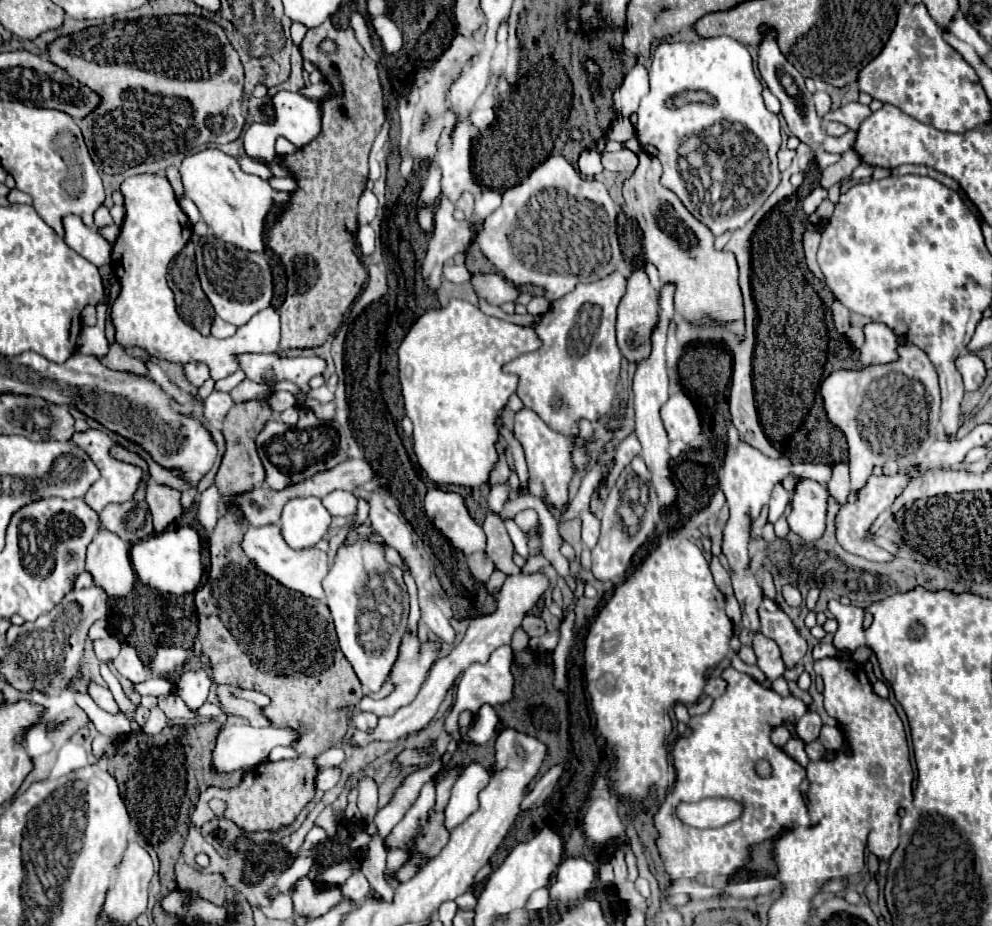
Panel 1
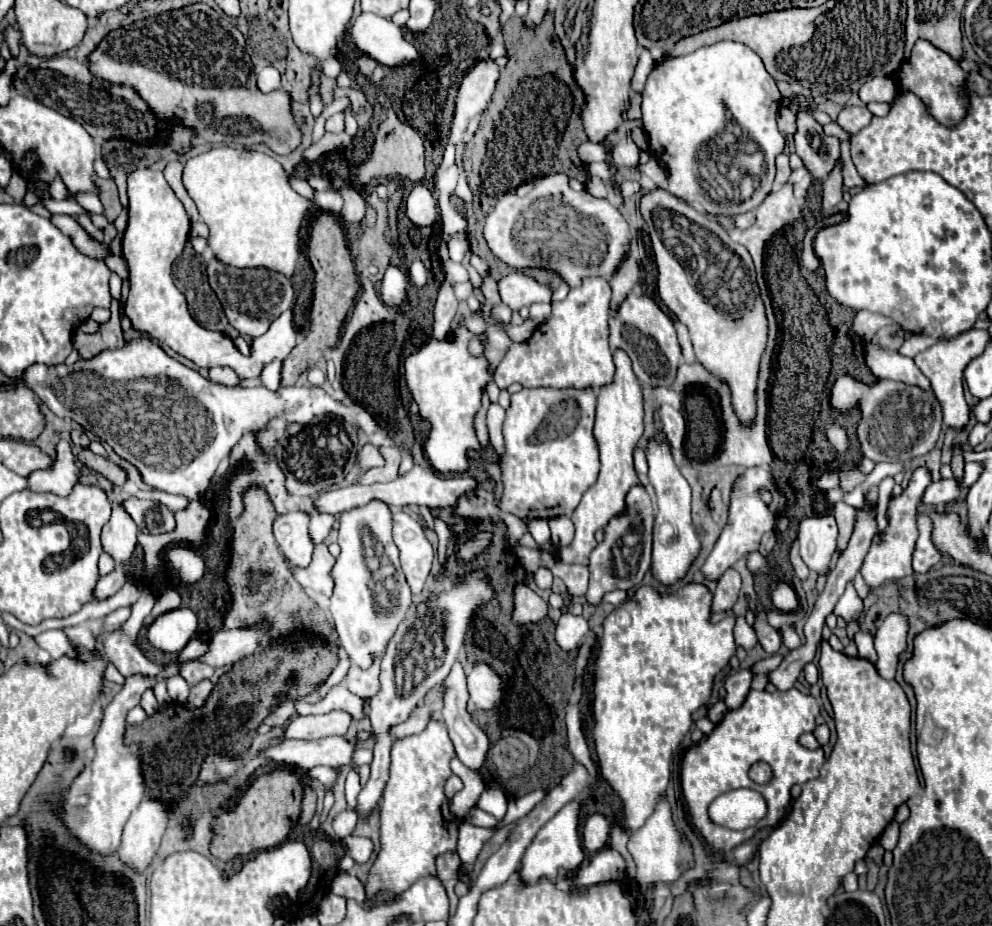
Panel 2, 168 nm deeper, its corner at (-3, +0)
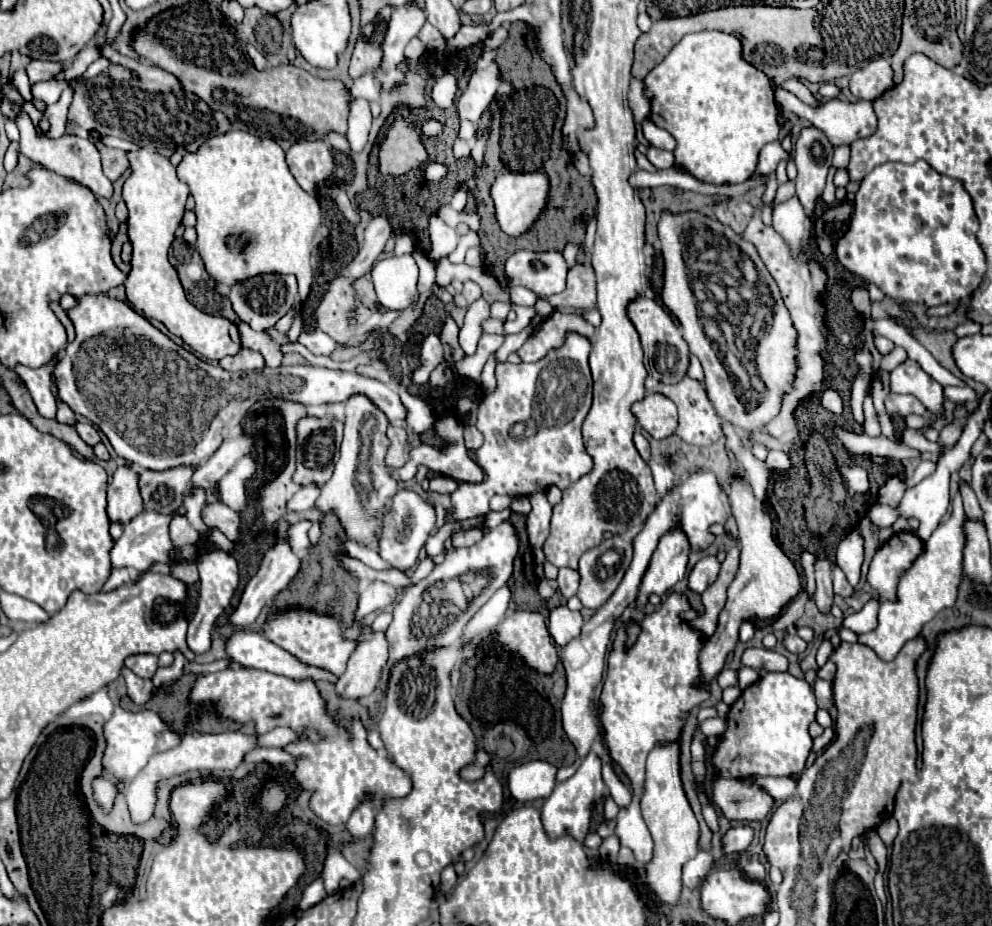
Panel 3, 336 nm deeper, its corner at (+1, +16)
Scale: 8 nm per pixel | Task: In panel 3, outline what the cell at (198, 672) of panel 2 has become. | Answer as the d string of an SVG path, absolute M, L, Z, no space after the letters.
M212 550L212 552L202 554L198 560L198 570L200 570L200 600L198 600L196 614L192 616L190 626L188 626L188 646L194 654L202 654L210 650L212 626L216 618L224 612L224 608L230 604L234 590L238 588L238 564L234 556L230 556L228 552Z

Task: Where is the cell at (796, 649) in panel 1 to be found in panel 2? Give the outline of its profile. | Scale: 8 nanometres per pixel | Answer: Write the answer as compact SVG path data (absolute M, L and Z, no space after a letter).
M792 626L782 628L780 634L782 634L782 642L784 642L784 646L786 646L788 650L794 650L794 648L798 648L798 646L802 644L802 642L800 642L800 636L796 634L796 630L794 630Z

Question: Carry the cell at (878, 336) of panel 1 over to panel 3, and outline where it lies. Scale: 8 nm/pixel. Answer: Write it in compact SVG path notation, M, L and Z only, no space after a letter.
M906 360L890 372L890 390L896 394L916 396L930 414L944 416L944 392L942 386L932 380L914 360Z

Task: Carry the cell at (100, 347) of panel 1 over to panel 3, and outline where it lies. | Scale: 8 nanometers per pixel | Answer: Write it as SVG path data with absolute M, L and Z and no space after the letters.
M16 364L16 368L14 368L18 372L18 376L24 380L26 388L32 394L32 400L34 400L38 412L44 418L56 416L56 400L54 400L52 390L50 390L50 368L52 368L52 364L38 368L38 370L32 370L32 368L22 366L22 364Z

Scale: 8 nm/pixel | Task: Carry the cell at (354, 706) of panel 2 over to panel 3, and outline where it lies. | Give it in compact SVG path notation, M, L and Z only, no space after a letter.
M234 630L224 644L224 650L226 656L240 666L282 674L294 680L308 676L312 676L314 680L338 680L336 676L320 668L308 668L306 664L300 664L292 654L284 652L280 646L272 644L260 632L254 630Z

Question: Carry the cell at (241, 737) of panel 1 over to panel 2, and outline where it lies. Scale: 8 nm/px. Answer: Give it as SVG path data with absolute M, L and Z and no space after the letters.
M328 712L320 716L296 716L282 730L284 740L316 740L326 736L344 736L352 718L346 712Z

